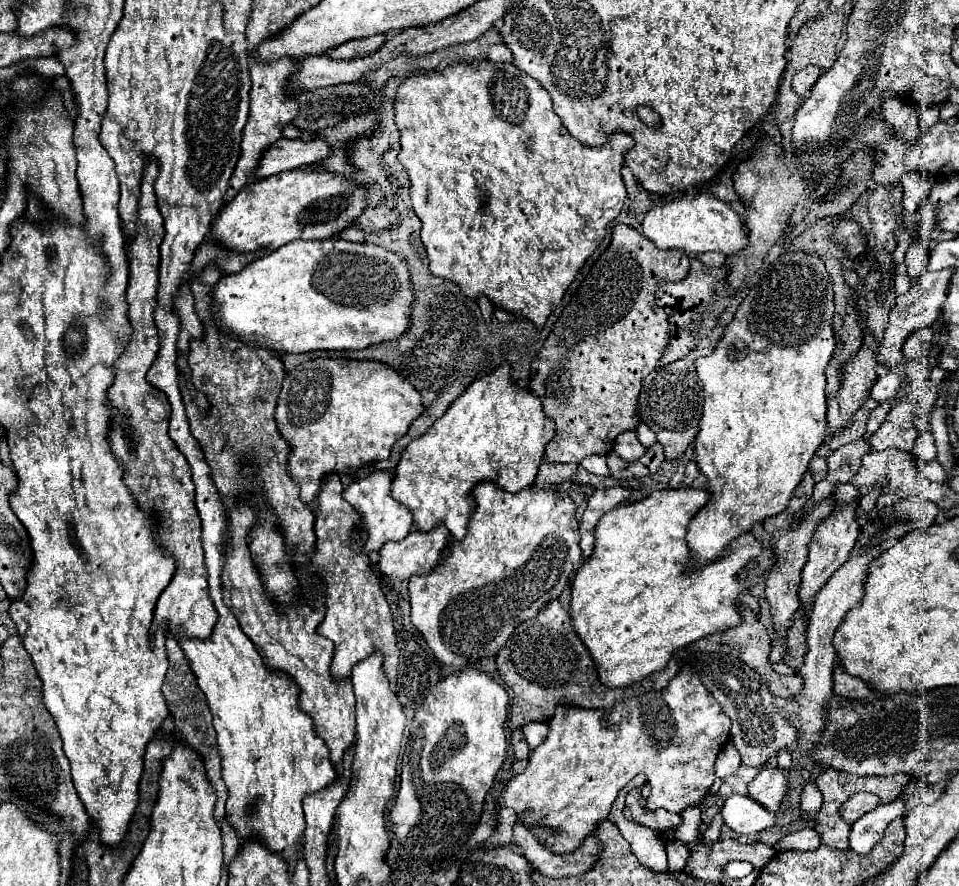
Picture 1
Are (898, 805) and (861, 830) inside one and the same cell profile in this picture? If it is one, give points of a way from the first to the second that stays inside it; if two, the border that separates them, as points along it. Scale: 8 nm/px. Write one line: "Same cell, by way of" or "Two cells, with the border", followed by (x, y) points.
Same cell, by way of (859, 827)

